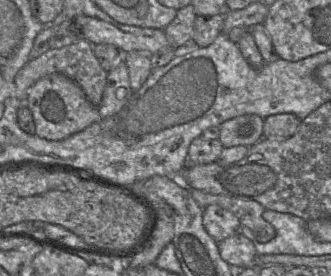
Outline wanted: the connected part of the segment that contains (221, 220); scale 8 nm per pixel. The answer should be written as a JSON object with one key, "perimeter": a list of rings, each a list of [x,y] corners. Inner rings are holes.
{"perimeter":[[[215,204],[203,208],[203,225],[216,242],[236,234],[240,229],[239,219],[229,210]]]}

